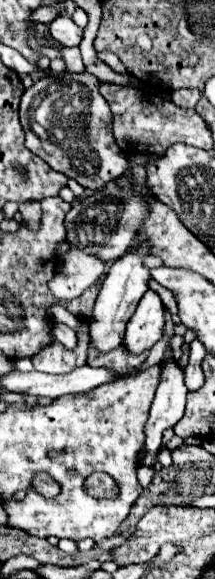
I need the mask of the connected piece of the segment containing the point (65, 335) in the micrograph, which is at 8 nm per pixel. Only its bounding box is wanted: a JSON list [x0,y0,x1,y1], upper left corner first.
[52,322,78,348]

